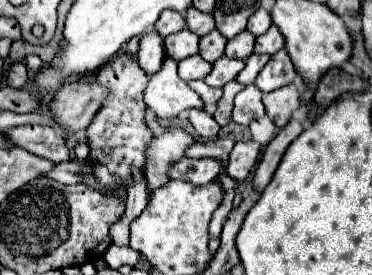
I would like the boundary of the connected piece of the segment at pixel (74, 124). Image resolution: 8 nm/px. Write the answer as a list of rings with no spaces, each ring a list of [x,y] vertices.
[[[68,82],[54,94],[50,110],[54,118],[74,134],[86,130],[92,124],[106,96],[108,88],[96,82]]]

